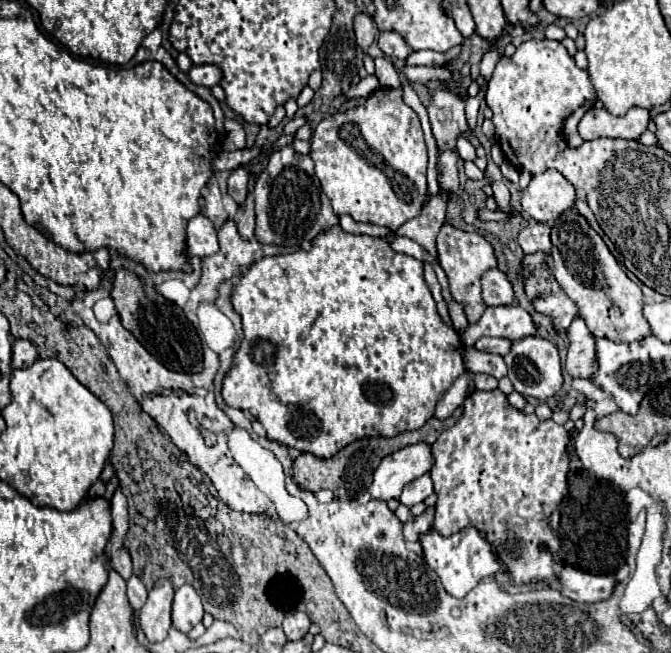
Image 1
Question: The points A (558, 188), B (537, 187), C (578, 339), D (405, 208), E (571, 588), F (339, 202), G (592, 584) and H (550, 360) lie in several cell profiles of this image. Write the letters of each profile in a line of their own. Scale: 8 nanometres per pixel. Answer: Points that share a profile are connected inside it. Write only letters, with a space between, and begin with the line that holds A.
A B
C
D F
E G
H

